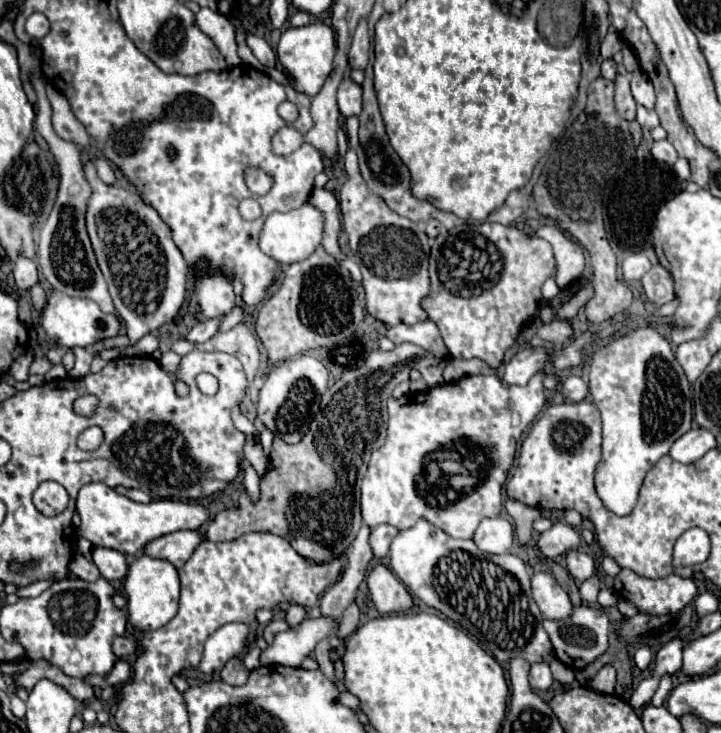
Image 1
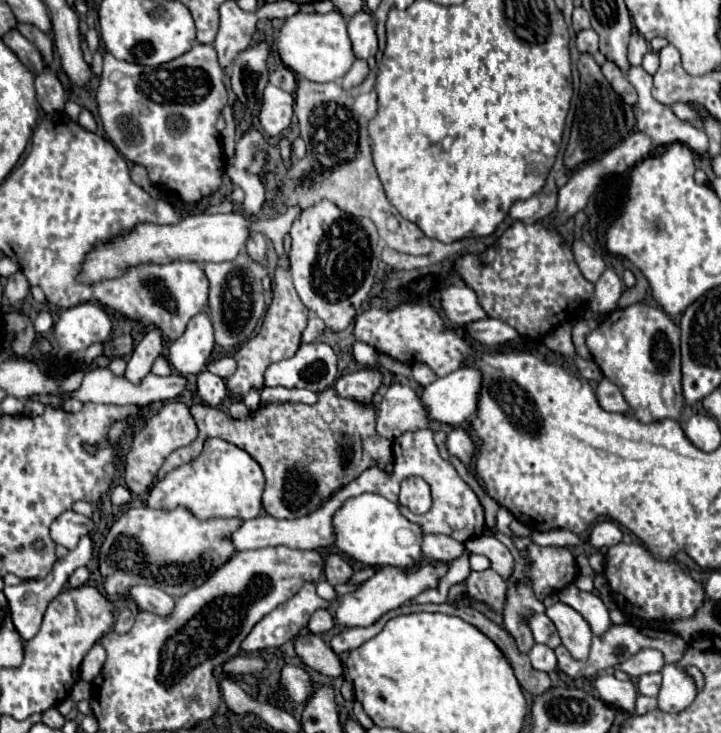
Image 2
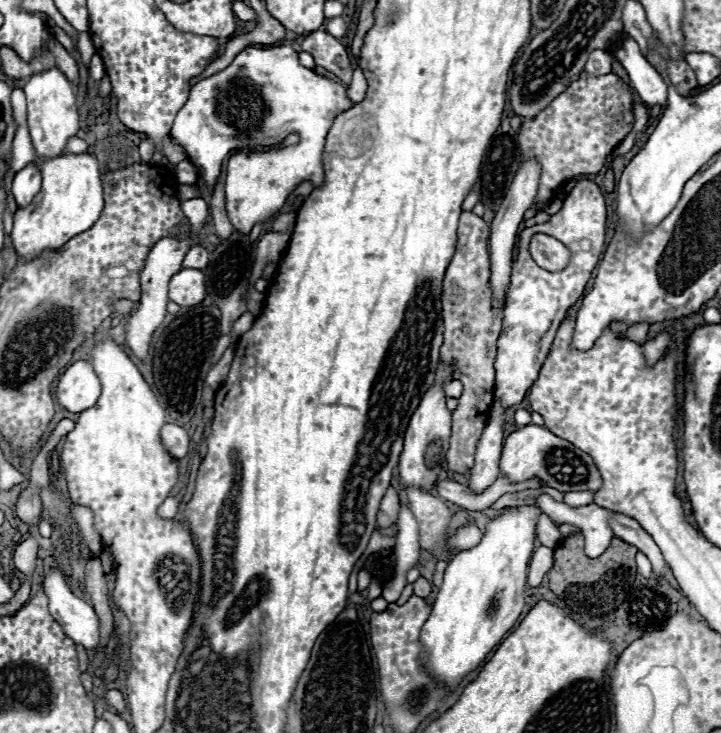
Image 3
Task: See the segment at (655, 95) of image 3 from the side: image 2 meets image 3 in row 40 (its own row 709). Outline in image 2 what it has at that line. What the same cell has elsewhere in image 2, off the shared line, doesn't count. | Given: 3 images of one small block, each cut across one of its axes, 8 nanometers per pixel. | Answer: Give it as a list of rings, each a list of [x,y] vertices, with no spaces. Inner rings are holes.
[[[600,674],[600,676],[594,678],[594,688],[598,690],[600,698],[606,704],[616,706],[616,708],[628,712],[630,716],[634,716],[638,692],[636,692],[636,686],[630,680],[622,682],[622,680],[614,678],[612,674]]]

